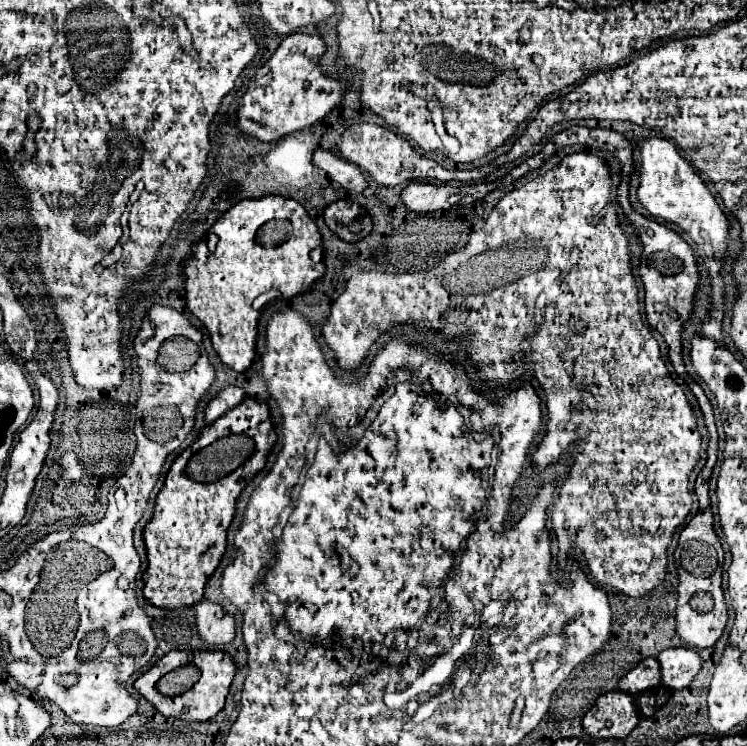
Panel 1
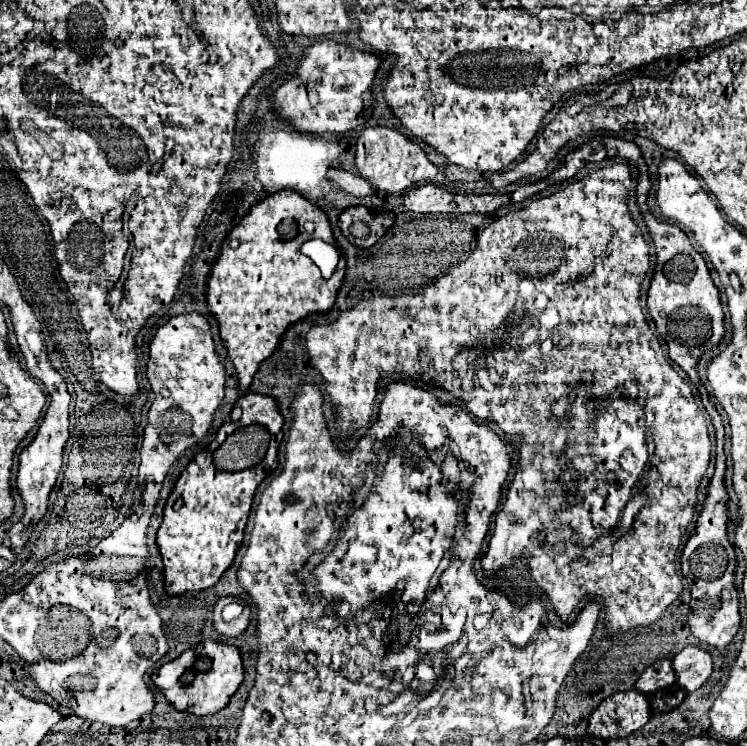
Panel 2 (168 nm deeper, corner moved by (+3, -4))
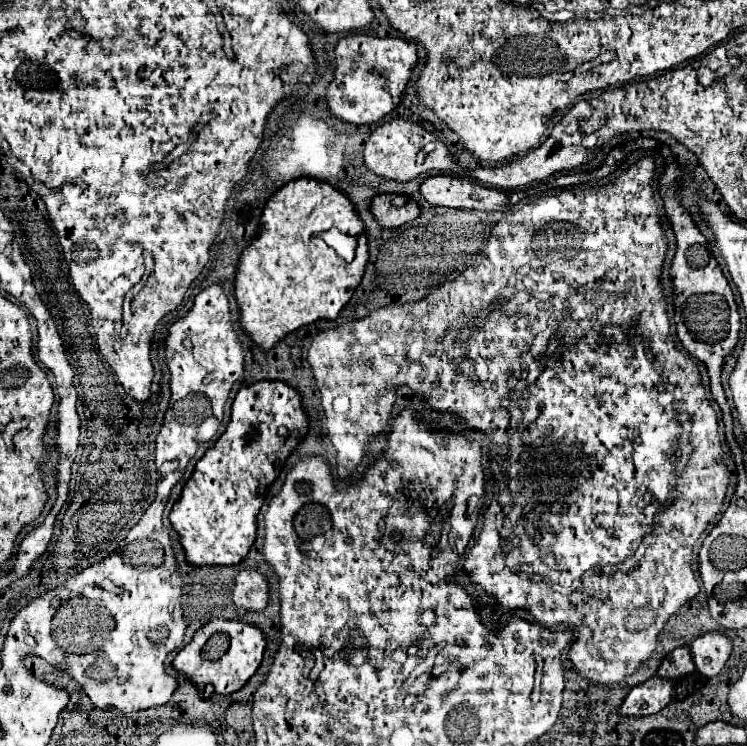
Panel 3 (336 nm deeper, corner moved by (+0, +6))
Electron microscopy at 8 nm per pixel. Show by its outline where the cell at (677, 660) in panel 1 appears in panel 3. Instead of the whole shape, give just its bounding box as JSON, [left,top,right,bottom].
[691,632,731,676]

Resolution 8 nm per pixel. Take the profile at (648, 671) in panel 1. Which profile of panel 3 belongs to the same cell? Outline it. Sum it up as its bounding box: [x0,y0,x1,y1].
[657,646,695,678]

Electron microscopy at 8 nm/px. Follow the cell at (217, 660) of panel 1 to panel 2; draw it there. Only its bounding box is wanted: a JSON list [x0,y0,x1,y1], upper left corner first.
[152,640,244,716]

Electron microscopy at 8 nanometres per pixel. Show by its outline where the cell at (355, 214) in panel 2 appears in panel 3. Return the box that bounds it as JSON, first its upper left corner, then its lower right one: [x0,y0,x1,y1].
[371,194,421,228]

